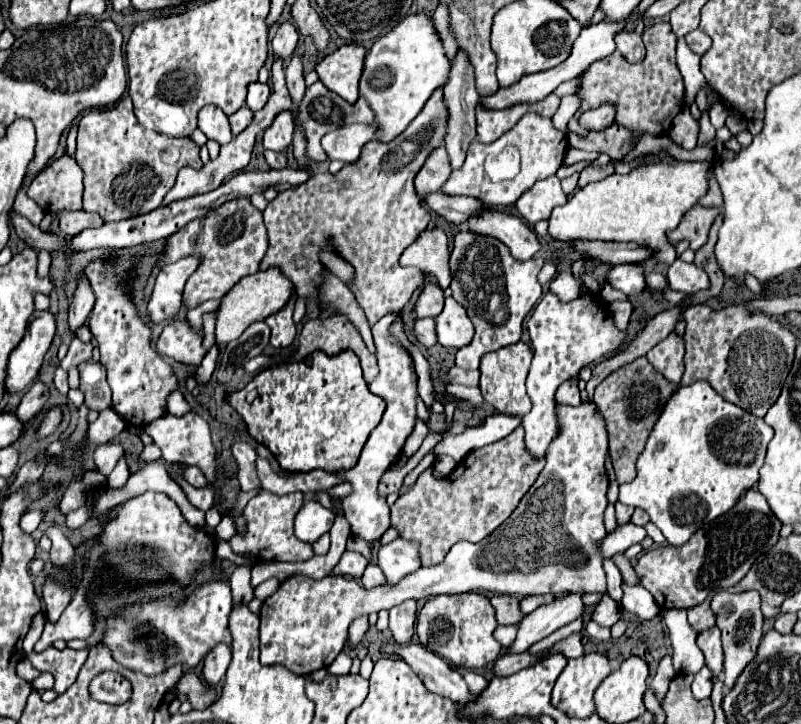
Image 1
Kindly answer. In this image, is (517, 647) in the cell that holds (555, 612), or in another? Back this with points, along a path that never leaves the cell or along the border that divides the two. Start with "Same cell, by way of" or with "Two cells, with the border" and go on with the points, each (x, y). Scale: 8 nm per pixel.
Same cell, by way of (535, 631)

